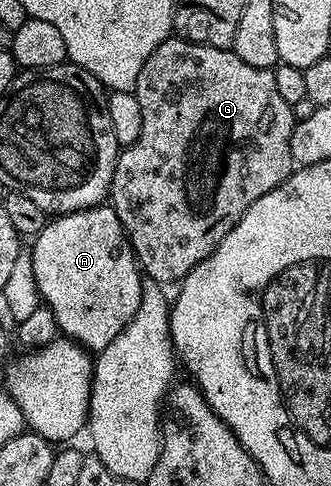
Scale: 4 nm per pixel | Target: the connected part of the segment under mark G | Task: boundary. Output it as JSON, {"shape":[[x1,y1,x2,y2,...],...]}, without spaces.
{"shape":[[172,35,167,41,161,41,160,46,144,59,142,71,136,73,135,95,142,107,142,131,132,145,123,146,116,154,116,166,112,176,110,190,110,204,112,210,124,228,124,234,132,245,132,252,136,254,137,262,147,280,157,283,173,281,179,283,184,280,190,270,202,259,206,259,230,235,230,231,246,215,246,211,262,195,279,189,294,172,294,162,290,155,290,135,292,134,292,107,288,97,283,97,274,83,272,69,250,67,250,63,242,63,238,55,231,48,221,47,216,43,197,43,189,41,180,35]]}

